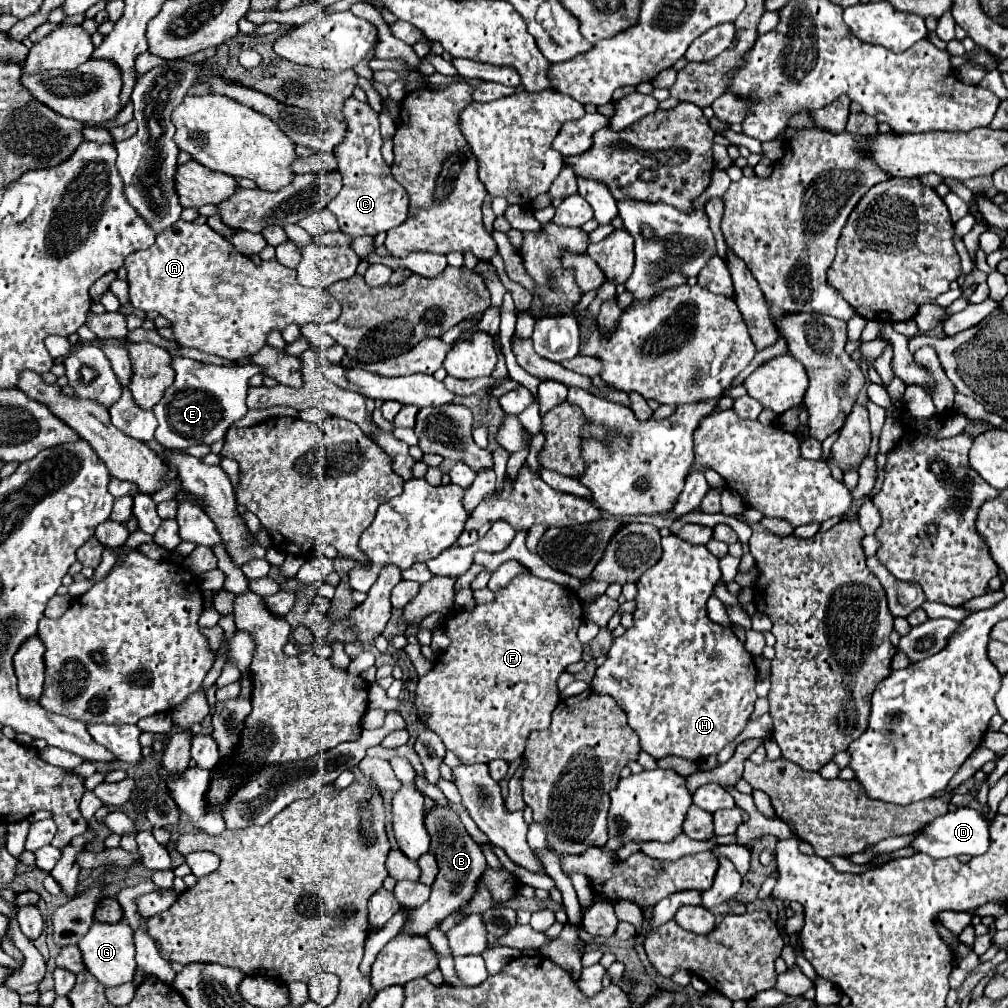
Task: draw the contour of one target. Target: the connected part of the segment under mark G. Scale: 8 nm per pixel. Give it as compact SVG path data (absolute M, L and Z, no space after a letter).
M94 922L88 930L88 934L78 942L84 964L90 974L104 986L118 986L124 982L130 982L136 972L136 962L134 962L134 938L132 938L132 928L124 922L118 924L100 924Z

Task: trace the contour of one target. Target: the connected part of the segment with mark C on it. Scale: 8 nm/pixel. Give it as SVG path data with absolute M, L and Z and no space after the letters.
M350 96L342 106L342 116L346 122L346 134L344 140L334 148L334 156L338 160L338 170L344 176L344 188L328 204L328 210L336 214L340 230L346 234L354 234L354 238L388 232L408 216L408 192L392 178L390 166L380 154L382 136L378 114L368 102L360 102Z

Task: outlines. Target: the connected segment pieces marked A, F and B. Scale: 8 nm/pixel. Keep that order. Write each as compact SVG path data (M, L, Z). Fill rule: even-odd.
M176 222L176 226L170 226L164 234L156 236L156 242L150 248L132 252L124 260L124 268L128 270L130 308L142 312L154 310L170 320L174 340L180 346L216 354L232 362L256 354L266 344L266 336L274 330L282 332L290 324L300 328L308 322L328 324L340 316L340 302L326 290L302 286L296 278L296 270L282 266L276 258L254 264L248 256L236 252L236 248L208 224Z
M532 574L516 576L508 586L496 592L492 604L482 604L472 612L448 616L444 620L444 630L452 644L440 656L434 670L420 678L416 688L416 706L418 712L426 714L426 728L434 730L446 748L464 764L488 764L496 758L512 762L520 758L528 734L550 726L550 716L560 702L560 690L556 684L560 674L582 658L582 644L576 638L582 620L582 600L576 592Z
M436 804L432 810L426 812L424 824L426 824L426 830L430 836L430 852L436 856L440 872L432 884L432 894L430 894L428 902L414 908L410 912L410 922L402 928L404 932L410 932L410 934L426 934L428 930L436 928L446 916L450 916L454 910L458 910L474 894L476 882L486 866L480 846L470 838L464 824L460 822L458 812L454 812L450 806Z

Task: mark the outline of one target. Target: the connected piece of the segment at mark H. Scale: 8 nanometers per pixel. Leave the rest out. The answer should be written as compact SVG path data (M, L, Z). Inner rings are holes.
M668 536L668 538L662 538L662 548L664 548L664 554L660 558L660 562L652 568L646 570L644 576L640 576L640 580L636 582L638 586L638 594L634 598L636 602L636 610L632 612L632 618L634 618L634 624L622 634L618 636L614 642L612 642L612 648L608 652L608 660L596 670L594 674L594 680L590 682L590 688L598 694L608 694L612 696L618 706L626 712L628 716L628 726L640 736L640 746L644 752L648 752L650 756L654 758L664 758L664 756L680 756L680 758L688 758L688 760L702 760L702 758L708 758L710 754L718 754L724 746L728 746L746 726L752 710L754 710L754 702L756 702L756 692L754 692L754 686L756 686L756 678L758 678L758 670L754 666L754 658L744 650L744 644L736 638L734 630L732 628L726 628L722 624L716 624L708 618L708 612L706 612L706 602L708 598L712 596L712 590L714 590L714 584L720 580L720 566L718 566L718 558L712 556L708 552L706 546L694 546L694 544L688 544L684 540L680 540L678 536Z

